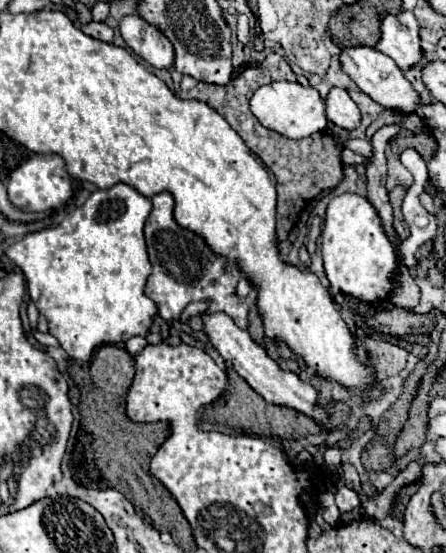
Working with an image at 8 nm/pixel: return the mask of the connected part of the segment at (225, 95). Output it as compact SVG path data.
M269 53L267 59L263 61L263 65L251 65L251 67L243 69L227 85L203 83L203 81L197 81L197 79L185 75L181 81L179 95L183 99L205 101L207 105L217 109L227 119L227 123L241 135L245 145L255 155L259 155L261 161L275 173L277 195L279 195L277 197L277 237L279 237L279 241L283 241L283 239L287 239L289 231L297 225L305 205L309 201L313 201L321 191L333 189L341 183L343 165L341 165L341 157L339 157L341 147L337 145L337 141L331 135L327 135L323 131L319 131L307 139L293 141L293 139L287 139L275 131L265 129L261 123L257 123L255 115L249 111L249 99L255 89L259 89L261 85L267 85L271 81L301 81L301 85L305 85L305 87L309 85L303 75L295 75L291 71L291 67L287 65L287 61L281 55Z

